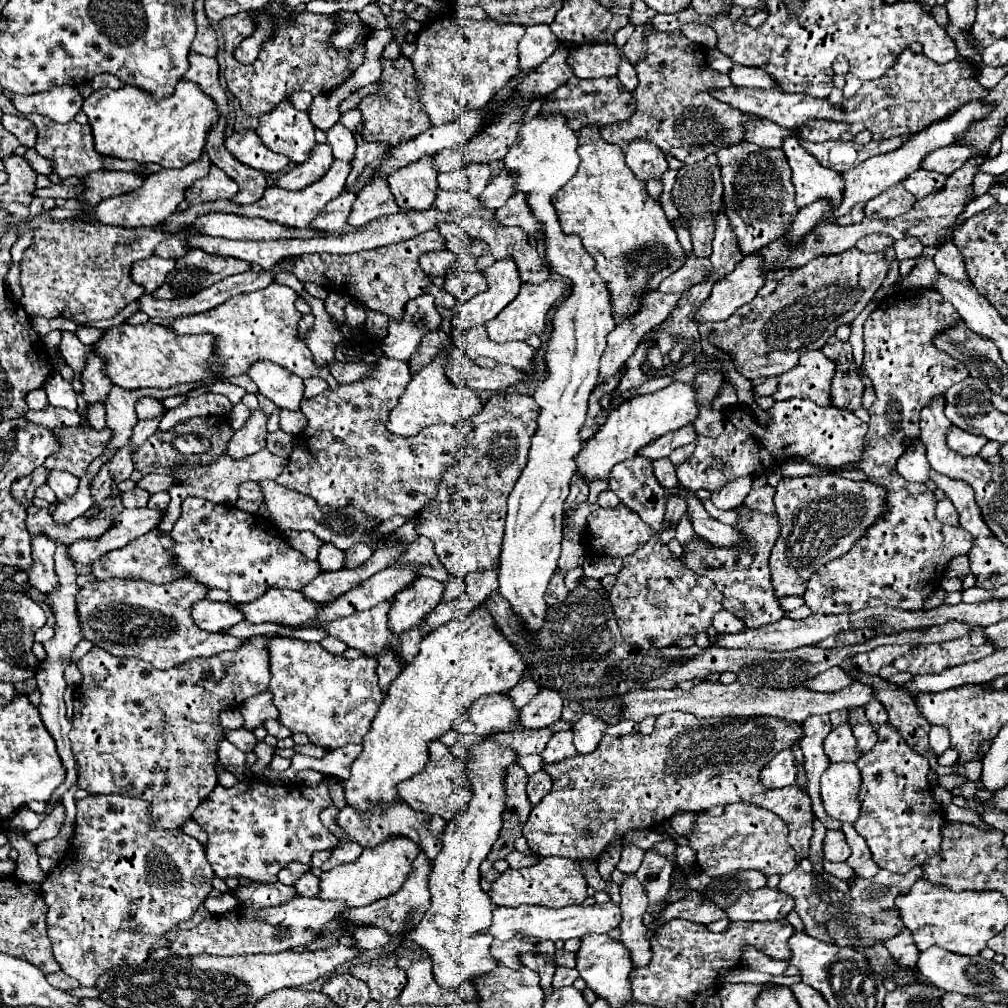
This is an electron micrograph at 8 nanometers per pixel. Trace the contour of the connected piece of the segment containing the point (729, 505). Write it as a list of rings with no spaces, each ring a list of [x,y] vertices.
[[[740,477],[728,485],[724,485],[724,489],[718,489],[712,493],[712,503],[720,509],[720,511],[730,511],[730,509],[738,509],[744,501],[744,497],[750,493],[752,489],[752,477]]]

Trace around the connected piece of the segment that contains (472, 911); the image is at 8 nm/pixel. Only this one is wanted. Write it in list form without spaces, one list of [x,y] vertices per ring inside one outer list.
[[[490,735],[468,751],[466,767],[470,769],[474,797],[468,805],[468,811],[458,813],[446,825],[442,851],[432,861],[428,885],[432,893],[432,905],[424,913],[418,927],[408,931],[408,939],[412,939],[422,949],[428,949],[436,983],[444,989],[456,989],[462,981],[474,981],[498,965],[490,955],[492,937],[486,933],[476,933],[476,928],[488,928],[492,924],[492,901],[480,887],[478,867],[490,853],[492,843],[498,839],[504,811],[504,769],[514,761],[514,753],[508,747],[496,745]]]

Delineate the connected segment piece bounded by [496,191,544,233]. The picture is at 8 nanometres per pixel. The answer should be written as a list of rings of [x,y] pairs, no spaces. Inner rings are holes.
[[[516,193],[508,199],[508,203],[504,207],[500,207],[496,211],[496,219],[502,225],[514,225],[524,229],[526,233],[538,233],[544,227],[540,225],[540,221],[536,221],[530,205],[528,205],[528,195],[526,193]]]

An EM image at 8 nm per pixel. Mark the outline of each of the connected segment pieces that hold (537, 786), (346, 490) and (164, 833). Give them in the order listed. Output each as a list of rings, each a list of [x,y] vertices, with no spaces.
[[[538,771],[538,773],[530,775],[526,791],[528,791],[528,799],[530,799],[532,805],[540,803],[542,797],[544,797],[550,789],[552,789],[552,779],[550,779],[544,771]]]
[[[382,357],[376,363],[376,373],[370,373],[366,379],[304,399],[300,409],[308,425],[296,435],[296,447],[288,457],[290,463],[276,481],[312,497],[318,505],[352,505],[378,521],[396,515],[404,519],[416,517],[436,497],[444,473],[456,465],[456,453],[460,453],[464,439],[454,425],[446,423],[428,427],[416,437],[388,433],[388,413],[398,405],[410,379],[406,361]]]
[[[90,795],[86,799],[80,799],[78,803],[78,813],[76,813],[76,829],[74,829],[74,837],[70,841],[70,847],[66,851],[66,857],[60,859],[58,867],[48,873],[48,877],[42,883],[42,893],[44,893],[44,901],[48,905],[48,937],[52,941],[52,949],[54,949],[54,957],[56,961],[62,965],[62,971],[74,979],[80,981],[80,985],[84,987],[96,987],[96,981],[102,973],[106,973],[112,967],[118,965],[140,965],[146,961],[146,955],[150,953],[150,949],[172,929],[178,927],[178,923],[188,921],[196,909],[204,903],[204,899],[208,897],[208,893],[212,891],[212,867],[206,861],[206,849],[204,845],[190,837],[188,833],[182,831],[182,827],[176,829],[156,829],[152,825],[152,819],[148,817],[148,801],[140,799],[140,797],[124,797],[124,795]]]

